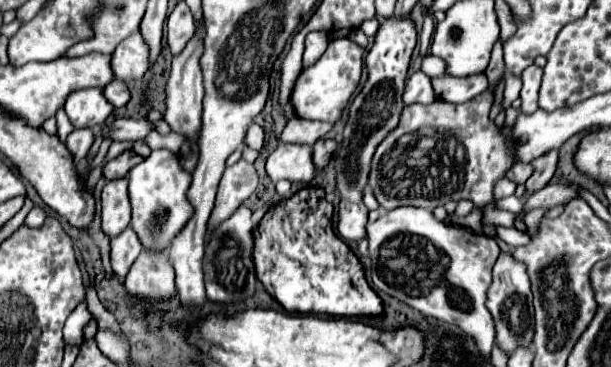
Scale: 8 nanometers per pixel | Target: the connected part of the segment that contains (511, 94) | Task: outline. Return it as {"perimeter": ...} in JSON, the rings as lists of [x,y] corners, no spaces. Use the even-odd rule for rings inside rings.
{"perimeter":[[[507,74],[505,76],[505,102],[503,102],[503,108],[509,108],[511,102],[515,98],[519,98],[519,90],[521,90],[521,78]]]}

